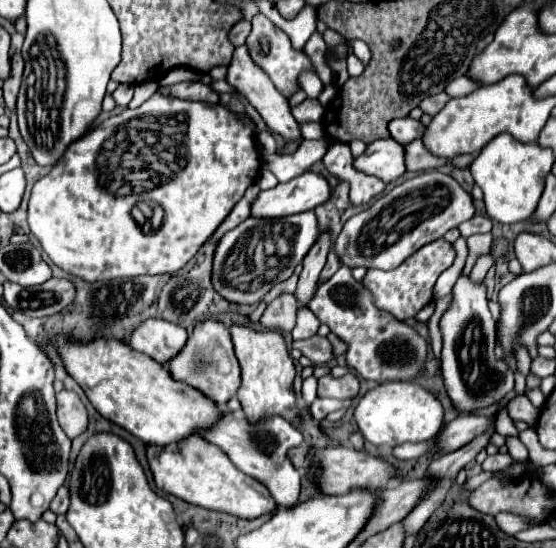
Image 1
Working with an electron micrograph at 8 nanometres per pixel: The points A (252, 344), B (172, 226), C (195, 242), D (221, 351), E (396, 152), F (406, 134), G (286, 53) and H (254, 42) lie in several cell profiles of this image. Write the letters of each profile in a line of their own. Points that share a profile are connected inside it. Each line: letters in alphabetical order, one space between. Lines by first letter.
A
B C
D
E
F
G H

